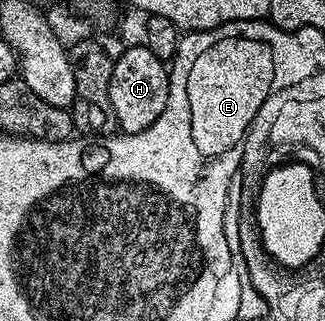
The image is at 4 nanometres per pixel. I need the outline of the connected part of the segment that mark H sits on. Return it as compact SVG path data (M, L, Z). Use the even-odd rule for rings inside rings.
M147 45L126 47L123 53L114 59L114 64L109 94L113 100L113 112L117 112L119 129L125 132L141 132L149 128L157 120L157 116L161 116L161 112L165 112L171 83L168 67Z

